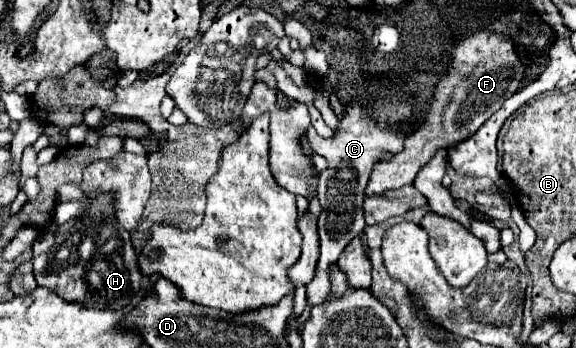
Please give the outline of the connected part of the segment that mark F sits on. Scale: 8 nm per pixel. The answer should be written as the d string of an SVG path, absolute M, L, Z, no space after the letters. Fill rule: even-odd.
M476 32L474 36L468 36L454 50L452 70L438 82L432 108L424 116L424 124L406 138L402 152L394 154L390 162L382 160L374 166L370 184L366 188L366 198L382 196L386 190L412 184L420 166L424 166L426 160L430 160L436 154L436 150L468 138L494 112L498 112L504 100L510 98L520 88L522 78L524 66L514 52L512 40L494 32Z

